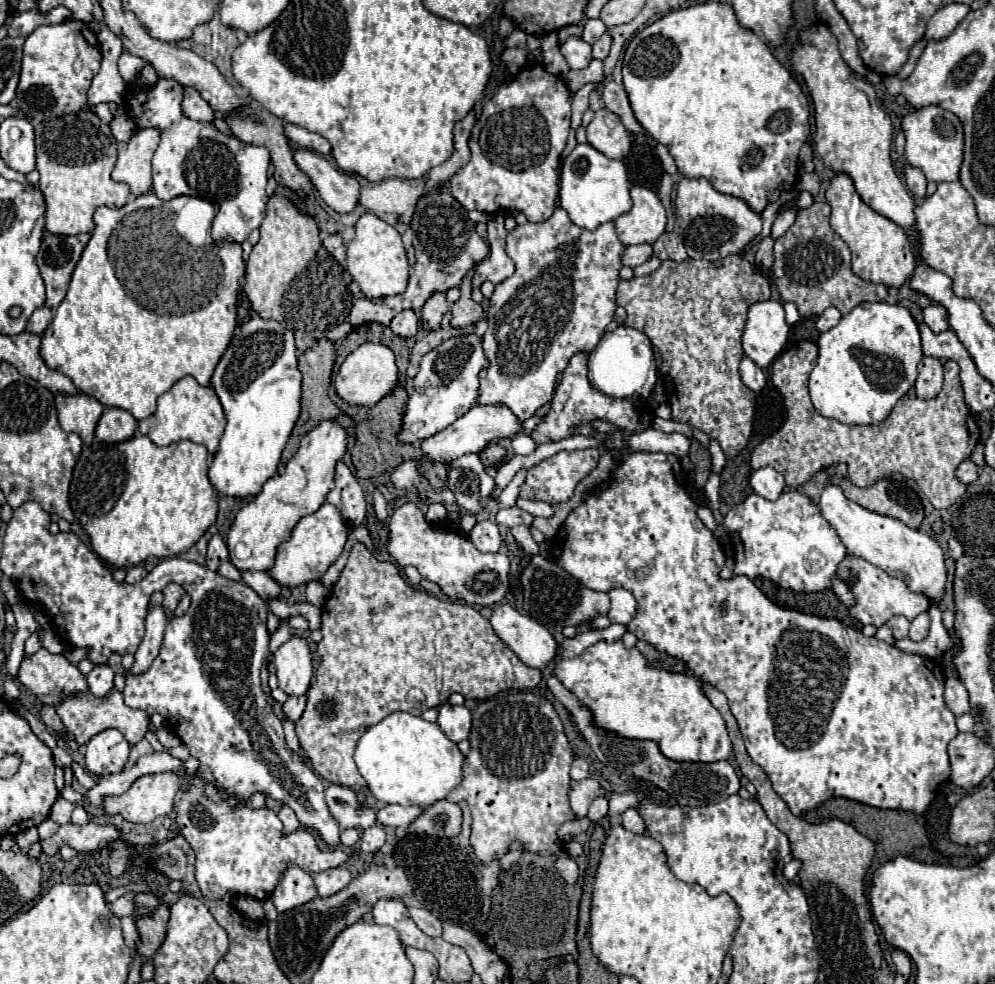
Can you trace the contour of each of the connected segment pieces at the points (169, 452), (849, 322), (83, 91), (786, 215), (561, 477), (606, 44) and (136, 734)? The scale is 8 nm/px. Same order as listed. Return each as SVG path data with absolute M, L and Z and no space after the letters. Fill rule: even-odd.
M142 434L120 444L94 440L90 446L84 446L70 484L70 506L84 532L90 536L92 550L114 568L131 568L150 556L170 558L188 552L214 524L218 514L214 488L208 480L206 448L190 440L160 448Z
M862 302L842 316L838 326L820 334L818 364L810 372L810 398L818 414L850 426L880 424L888 418L894 404L914 386L916 366L922 360L918 324L906 308L886 302Z
M80 20L54 26L38 26L24 42L22 72L16 88L16 106L30 122L50 122L56 116L90 110L88 88L100 70L100 46L96 34Z
M790 206L788 210L780 212L772 226L772 238L780 238L794 224L794 220L796 220L796 206Z
M586 448L586 450L562 450L542 462L538 462L534 468L528 470L528 476L524 480L524 484L520 486L518 498L528 498L528 500L542 500L548 504L560 504L566 502L572 494L576 484L586 478L600 460L600 450L598 448Z
M606 32L596 44L594 44L594 58L596 60L604 60L606 56L608 56L608 50L610 50L610 44L612 44L612 38L610 38L610 34Z
M110 690L104 698L96 698L90 692L76 692L76 694L66 696L58 706L54 706L54 710L64 724L64 730L68 734L72 734L78 744L86 744L92 736L96 736L98 732L108 730L108 728L116 728L118 732L122 732L122 736L130 744L136 744L144 738L148 724L150 724L148 714L142 710L134 710L134 708L126 706L122 700L122 692L118 692L118 690Z

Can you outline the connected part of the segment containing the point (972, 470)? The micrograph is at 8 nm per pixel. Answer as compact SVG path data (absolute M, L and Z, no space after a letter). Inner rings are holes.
M966 458L966 462L962 462L962 466L958 466L958 470L956 470L956 478L968 486L968 484L976 482L976 478L978 478L976 470L978 470L976 464L970 458Z

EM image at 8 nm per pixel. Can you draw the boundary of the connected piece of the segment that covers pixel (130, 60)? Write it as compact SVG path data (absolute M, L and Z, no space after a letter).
M122 52L122 56L118 58L118 70L120 70L120 76L124 80L124 84L132 84L136 74L140 72L140 68L144 68L144 62L142 58L138 56L132 56L130 52Z

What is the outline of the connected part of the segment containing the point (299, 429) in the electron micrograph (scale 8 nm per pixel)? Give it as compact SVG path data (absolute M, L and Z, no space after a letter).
M320 338L316 340L308 350L304 350L298 358L298 368L302 372L302 414L294 426L294 432L282 452L282 462L280 462L280 468L286 466L286 462L294 456L294 452L298 450L300 446L300 440L304 438L304 434L308 434L314 426L318 426L320 422L324 420L336 420L340 410L338 406L330 400L328 396L328 386L330 386L330 376L332 376L332 366L334 366L334 358L336 358L336 350L334 350L334 344L328 340L328 338Z

